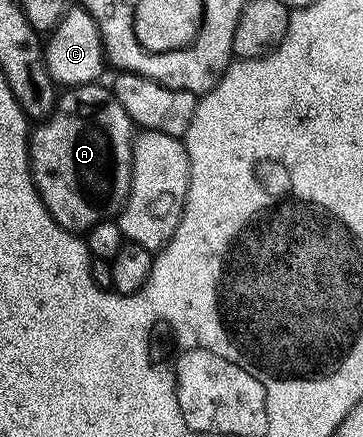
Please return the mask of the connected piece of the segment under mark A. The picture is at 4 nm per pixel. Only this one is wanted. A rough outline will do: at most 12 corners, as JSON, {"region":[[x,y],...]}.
{"region":[[104,84],[29,134],[49,214],[85,235],[125,207],[133,120]]}

